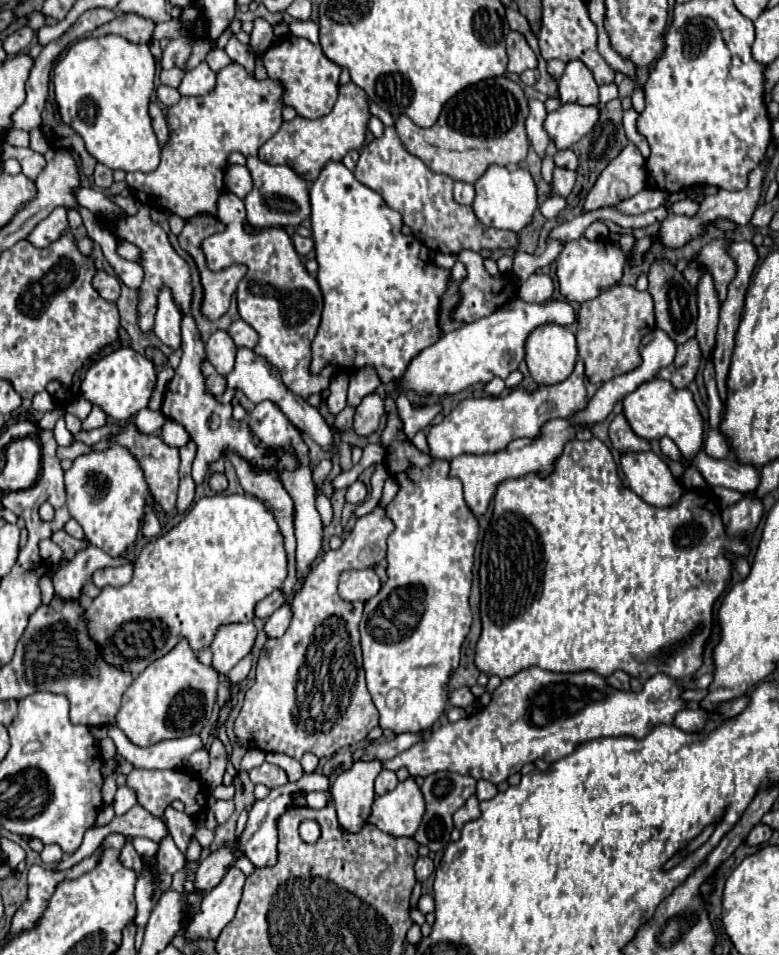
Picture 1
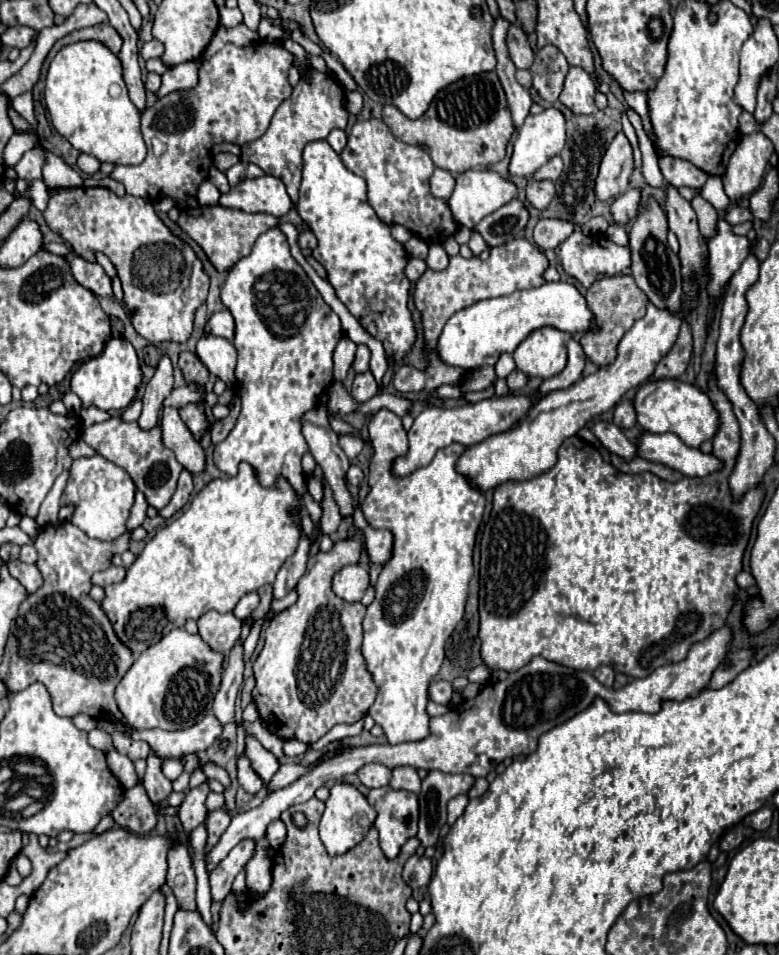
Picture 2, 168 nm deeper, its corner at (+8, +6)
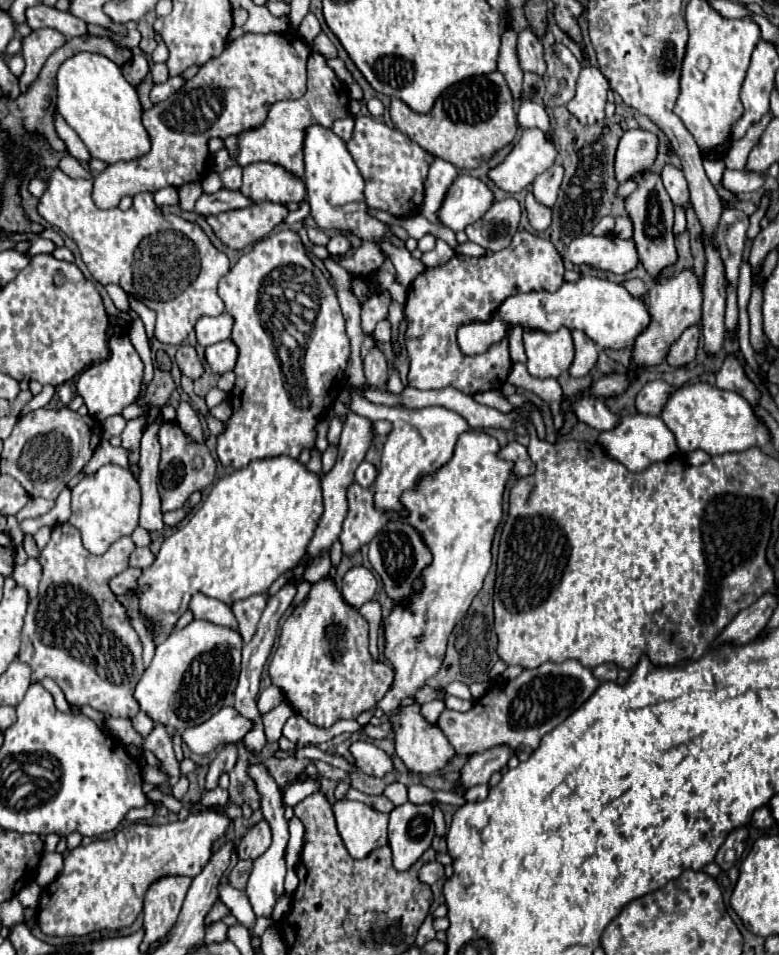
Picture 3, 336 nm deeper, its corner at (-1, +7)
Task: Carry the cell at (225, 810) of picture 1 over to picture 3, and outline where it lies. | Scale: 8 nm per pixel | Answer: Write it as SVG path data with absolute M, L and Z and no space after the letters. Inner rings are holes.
M203 789L201 791L201 805L221 805L227 801L227 789Z

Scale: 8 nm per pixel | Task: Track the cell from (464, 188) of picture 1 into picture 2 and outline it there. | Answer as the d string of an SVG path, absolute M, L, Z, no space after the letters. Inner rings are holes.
M442 168L434 170L434 174L430 178L430 188L432 188L432 194L436 198L452 196L452 188L454 186L456 186L456 180L454 180L454 176L448 170L442 170Z

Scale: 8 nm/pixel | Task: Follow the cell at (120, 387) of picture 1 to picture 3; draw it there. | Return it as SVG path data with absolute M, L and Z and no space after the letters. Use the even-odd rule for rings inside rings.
M121 335L109 339L109 357L105 361L91 365L79 375L77 393L83 397L89 415L97 421L103 421L111 415L121 413L127 405L135 403L135 399L141 393L141 385L143 385L143 361L135 351L135 347L131 345L129 337Z

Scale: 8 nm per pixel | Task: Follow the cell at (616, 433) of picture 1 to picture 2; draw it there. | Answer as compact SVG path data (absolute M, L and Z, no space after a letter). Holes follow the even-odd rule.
M624 400L614 408L614 420L618 428L632 428L636 426L636 412L632 408L632 400Z

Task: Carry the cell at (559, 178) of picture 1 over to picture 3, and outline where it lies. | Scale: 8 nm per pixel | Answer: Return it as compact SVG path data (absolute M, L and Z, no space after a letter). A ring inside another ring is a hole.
M527 193L525 209L527 209L527 215L529 215L529 225L535 231L545 231L549 227L549 223L551 223L551 209L539 205L535 201L535 197L533 197L533 193Z

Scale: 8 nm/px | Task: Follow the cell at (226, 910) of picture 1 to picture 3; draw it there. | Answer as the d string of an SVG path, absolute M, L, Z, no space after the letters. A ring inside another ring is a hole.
M261 819L257 825L253 825L239 843L239 857L241 859L257 859L261 857L271 845L271 827Z

